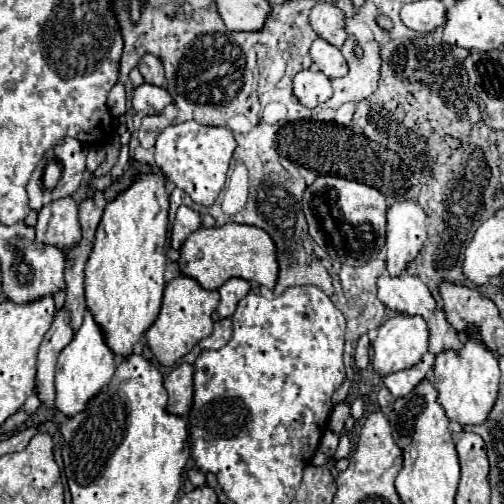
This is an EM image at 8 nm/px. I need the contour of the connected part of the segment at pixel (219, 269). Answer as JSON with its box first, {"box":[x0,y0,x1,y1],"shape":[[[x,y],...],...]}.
{"box":[179,224,277,290],"shape":[[[225,224],[221,228],[199,228],[185,240],[179,252],[179,274],[191,276],[207,290],[221,288],[229,278],[243,278],[273,290],[277,280],[275,244],[265,230],[255,226]]]}

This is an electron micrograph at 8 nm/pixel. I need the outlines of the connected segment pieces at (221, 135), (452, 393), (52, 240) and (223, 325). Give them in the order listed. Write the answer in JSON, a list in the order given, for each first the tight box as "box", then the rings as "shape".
[{"box":[155,122,235,206],"shape":[[[183,122],[165,128],[155,142],[155,164],[177,188],[185,190],[193,202],[211,206],[227,178],[229,160],[235,152],[235,136],[229,128],[203,126],[197,122]]]},{"box":[433,336,501,426],"shape":[[[467,336],[463,338],[463,350],[447,350],[437,356],[433,366],[433,386],[437,388],[437,400],[451,422],[457,422],[461,426],[479,426],[487,420],[487,412],[491,412],[491,408],[495,406],[501,371],[498,358],[493,352],[487,352],[479,340]]]},{"box":[35,198,81,252],"shape":[[[61,198],[51,202],[39,212],[35,226],[35,240],[39,244],[51,244],[63,252],[79,240],[81,228],[77,220],[77,204],[73,198]]]},{"box":[199,318,233,350],"shape":[[[231,318],[217,320],[217,322],[215,322],[215,328],[213,328],[213,334],[207,336],[207,338],[203,338],[203,340],[199,342],[199,346],[205,348],[205,350],[219,350],[221,346],[225,346],[225,344],[231,340],[231,332],[233,332],[233,328],[231,328]]]}]

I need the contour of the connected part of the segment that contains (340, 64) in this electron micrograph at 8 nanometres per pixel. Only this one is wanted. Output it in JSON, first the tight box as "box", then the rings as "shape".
{"box":[311,38,349,78],"shape":[[[317,38],[311,46],[311,58],[315,62],[315,66],[329,78],[341,78],[349,72],[347,62],[341,54],[339,48],[335,48],[333,44],[329,44],[323,38]]]}

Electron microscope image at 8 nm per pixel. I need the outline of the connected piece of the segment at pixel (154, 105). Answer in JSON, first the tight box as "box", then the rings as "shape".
{"box":[133,84,173,116],"shape":[[[143,84],[133,90],[135,112],[145,112],[145,114],[153,116],[153,114],[161,114],[165,110],[165,106],[169,106],[169,104],[173,104],[173,100],[165,88]]]}

